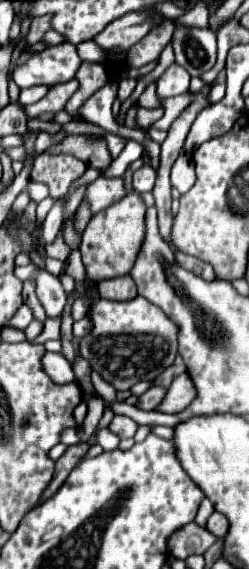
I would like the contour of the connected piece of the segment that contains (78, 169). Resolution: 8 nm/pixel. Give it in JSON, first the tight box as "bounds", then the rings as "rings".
{"bounds":[31,154,87,200],"rings":[[[53,154],[47,158],[37,158],[31,170],[33,182],[43,182],[49,186],[49,196],[53,200],[67,194],[69,186],[79,180],[87,170],[87,164],[71,154]]]}

